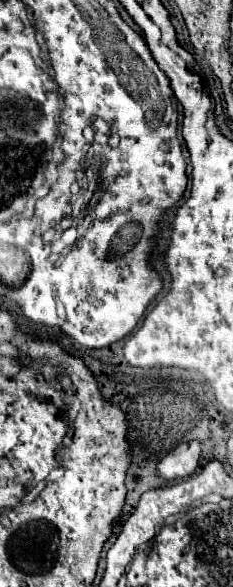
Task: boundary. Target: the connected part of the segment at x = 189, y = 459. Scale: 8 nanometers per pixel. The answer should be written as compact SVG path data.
M199 441L181 443L159 461L157 477L161 477L163 481L173 481L191 475L199 465L199 455L201 455Z

